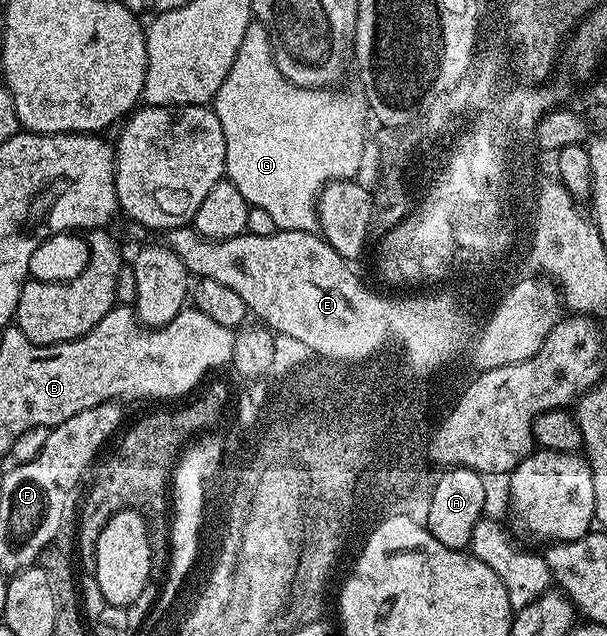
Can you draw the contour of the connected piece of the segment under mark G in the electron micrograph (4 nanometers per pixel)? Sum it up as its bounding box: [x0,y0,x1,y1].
[213,21,369,231]

